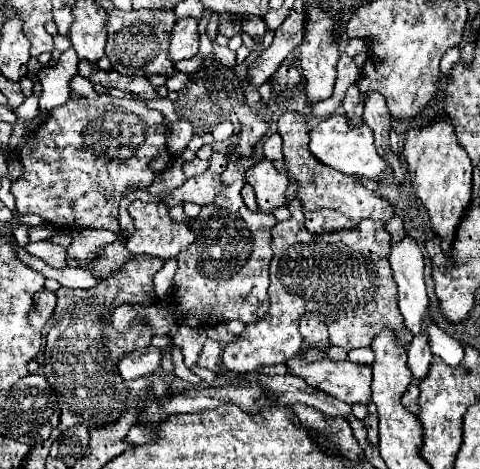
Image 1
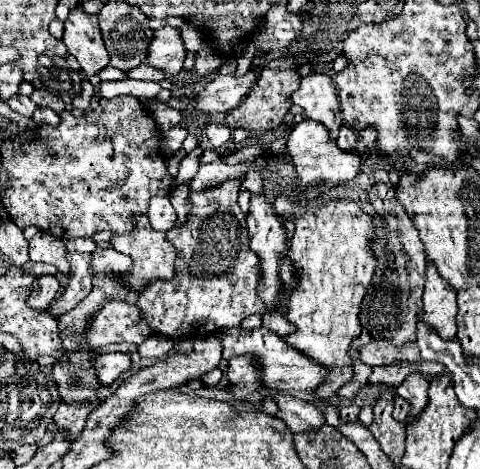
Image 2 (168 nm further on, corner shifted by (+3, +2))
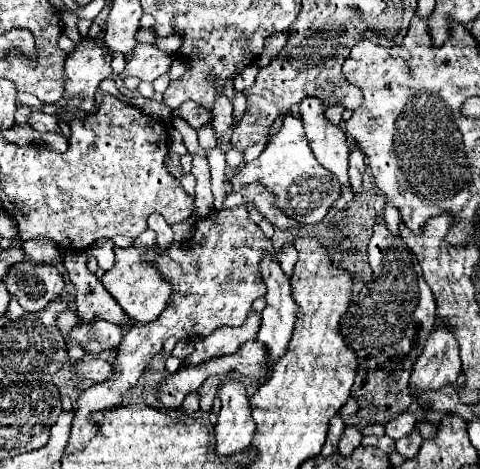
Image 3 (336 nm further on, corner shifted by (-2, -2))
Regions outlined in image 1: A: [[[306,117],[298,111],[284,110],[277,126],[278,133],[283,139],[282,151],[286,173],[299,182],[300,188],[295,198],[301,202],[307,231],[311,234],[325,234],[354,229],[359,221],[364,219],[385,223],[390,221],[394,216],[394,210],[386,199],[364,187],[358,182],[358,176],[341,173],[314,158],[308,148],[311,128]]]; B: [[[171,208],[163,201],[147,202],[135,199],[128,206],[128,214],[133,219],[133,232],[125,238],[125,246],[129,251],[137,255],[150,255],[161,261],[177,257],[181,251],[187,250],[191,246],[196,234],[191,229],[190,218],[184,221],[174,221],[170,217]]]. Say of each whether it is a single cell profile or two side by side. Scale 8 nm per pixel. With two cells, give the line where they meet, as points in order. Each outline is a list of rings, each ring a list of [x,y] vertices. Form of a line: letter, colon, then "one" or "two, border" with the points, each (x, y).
A: one
B: one

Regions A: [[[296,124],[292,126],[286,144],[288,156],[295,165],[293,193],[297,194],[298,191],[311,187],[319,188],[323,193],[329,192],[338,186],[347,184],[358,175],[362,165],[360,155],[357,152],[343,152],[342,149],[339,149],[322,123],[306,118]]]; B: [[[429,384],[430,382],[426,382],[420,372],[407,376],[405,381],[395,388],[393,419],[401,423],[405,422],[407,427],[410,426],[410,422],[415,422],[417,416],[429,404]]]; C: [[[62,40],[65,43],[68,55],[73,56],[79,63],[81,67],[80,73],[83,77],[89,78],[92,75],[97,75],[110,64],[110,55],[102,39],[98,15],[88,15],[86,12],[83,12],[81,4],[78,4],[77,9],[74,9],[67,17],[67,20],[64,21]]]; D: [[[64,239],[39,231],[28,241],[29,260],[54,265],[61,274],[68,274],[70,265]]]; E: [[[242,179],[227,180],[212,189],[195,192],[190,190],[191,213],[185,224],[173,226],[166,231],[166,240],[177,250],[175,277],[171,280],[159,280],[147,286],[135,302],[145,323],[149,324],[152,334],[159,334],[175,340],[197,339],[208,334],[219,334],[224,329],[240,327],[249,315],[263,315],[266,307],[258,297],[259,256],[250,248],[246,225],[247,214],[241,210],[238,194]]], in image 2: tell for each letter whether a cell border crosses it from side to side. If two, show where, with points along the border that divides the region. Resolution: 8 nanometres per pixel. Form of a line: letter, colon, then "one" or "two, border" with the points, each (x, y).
A: one
B: two, border (396, 395), (401, 396), (409, 405), (405, 421)
C: one
D: one
E: one

